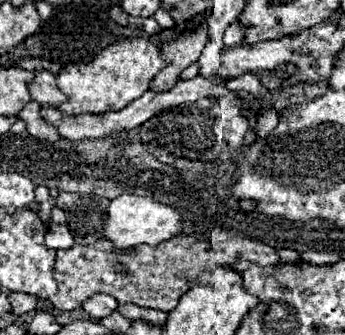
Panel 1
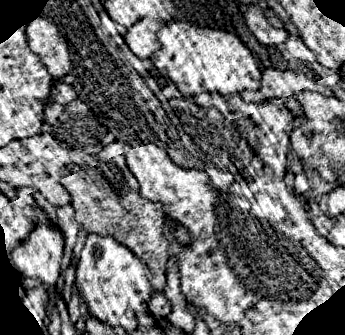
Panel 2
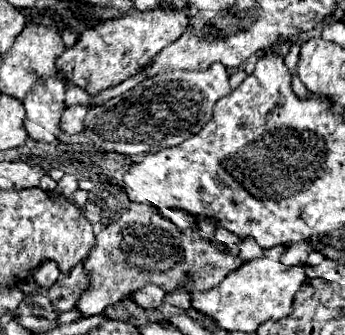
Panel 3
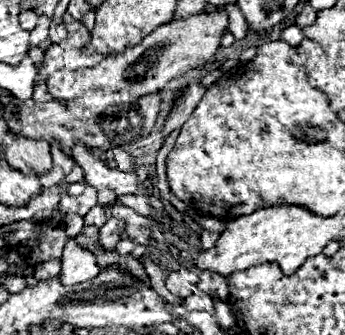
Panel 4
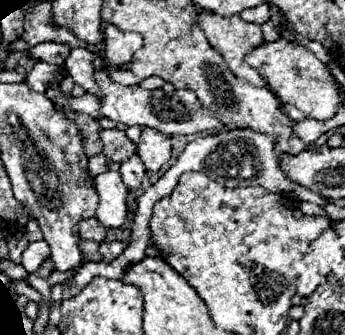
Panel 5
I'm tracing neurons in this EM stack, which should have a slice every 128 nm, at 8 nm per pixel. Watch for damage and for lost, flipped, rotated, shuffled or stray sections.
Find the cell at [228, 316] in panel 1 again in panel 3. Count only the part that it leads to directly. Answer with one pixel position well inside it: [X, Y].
[264, 291]

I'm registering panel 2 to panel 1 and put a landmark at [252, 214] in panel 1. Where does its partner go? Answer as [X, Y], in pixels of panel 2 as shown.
[192, 258]

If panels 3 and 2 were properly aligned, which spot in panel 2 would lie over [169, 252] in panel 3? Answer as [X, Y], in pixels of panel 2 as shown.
[119, 191]

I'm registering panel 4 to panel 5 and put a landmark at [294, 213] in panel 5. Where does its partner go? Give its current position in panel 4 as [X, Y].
[262, 71]

